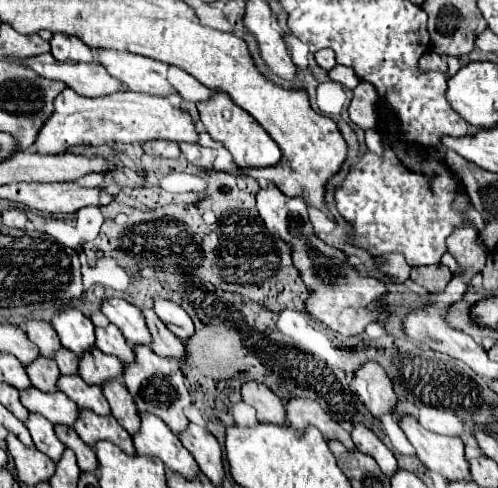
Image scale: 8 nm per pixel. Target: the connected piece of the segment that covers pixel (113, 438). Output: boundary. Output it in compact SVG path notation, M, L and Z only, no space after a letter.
M79 409L79 417L77 417L77 423L73 425L73 429L89 447L93 447L99 439L107 439L107 441L115 443L119 449L123 449L125 453L129 453L129 455L135 453L131 435L111 415L101 417L87 409Z

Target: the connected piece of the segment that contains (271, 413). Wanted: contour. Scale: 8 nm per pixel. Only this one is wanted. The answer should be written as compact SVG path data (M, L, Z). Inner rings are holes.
M249 381L241 385L241 395L247 405L253 405L257 409L257 419L261 423L275 423L275 425L287 425L285 423L285 405L283 401L263 383Z

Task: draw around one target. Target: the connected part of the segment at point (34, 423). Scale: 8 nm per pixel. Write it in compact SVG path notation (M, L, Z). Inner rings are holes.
M29 413L29 419L25 421L25 427L29 429L31 439L33 439L33 443L39 451L49 455L53 461L61 459L65 447L59 443L57 435L53 433L53 423L49 423L47 419L41 419L41 415Z

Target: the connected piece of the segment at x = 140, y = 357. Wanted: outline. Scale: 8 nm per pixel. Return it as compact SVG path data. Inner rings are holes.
M133 345L133 351L135 351L135 359L133 359L133 363L125 365L123 383L129 389L129 393L133 395L137 409L141 413L157 415L159 419L163 419L169 425L169 429L173 433L181 433L189 423L183 409L187 405L191 405L191 397L185 387L185 381L183 381L185 377L179 369L179 363L175 359L173 361L161 359L147 345Z

